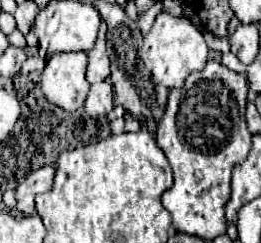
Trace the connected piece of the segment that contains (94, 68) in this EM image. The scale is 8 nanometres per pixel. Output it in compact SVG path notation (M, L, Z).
M105 22L101 24L99 28L99 36L97 36L97 44L95 48L89 52L89 66L87 66L87 80L91 84L95 82L103 82L107 76L109 76L109 54L107 54L107 48L105 48L105 32L107 32L107 26Z

